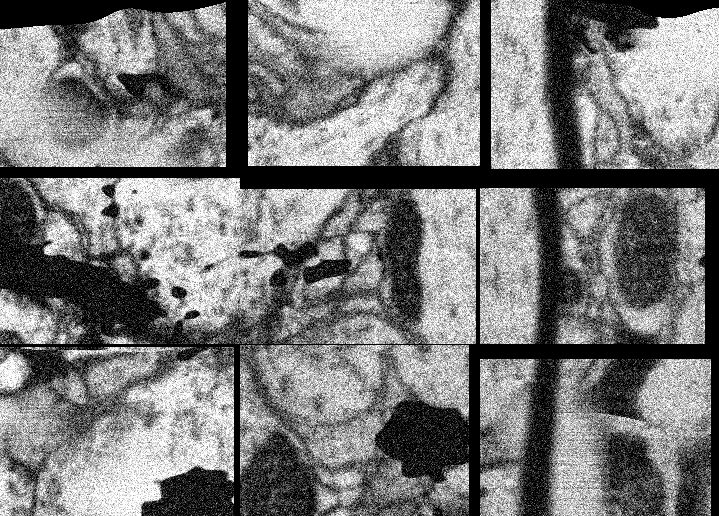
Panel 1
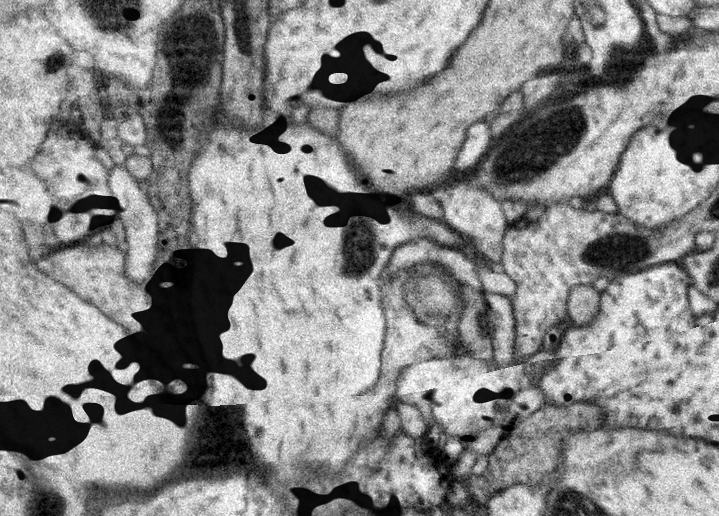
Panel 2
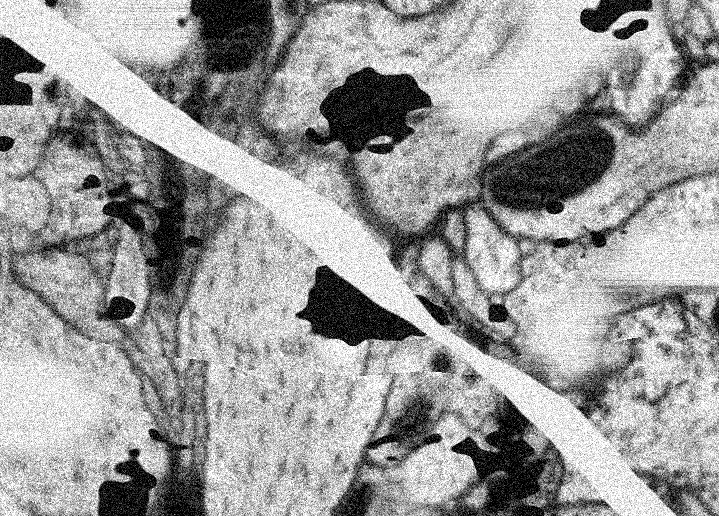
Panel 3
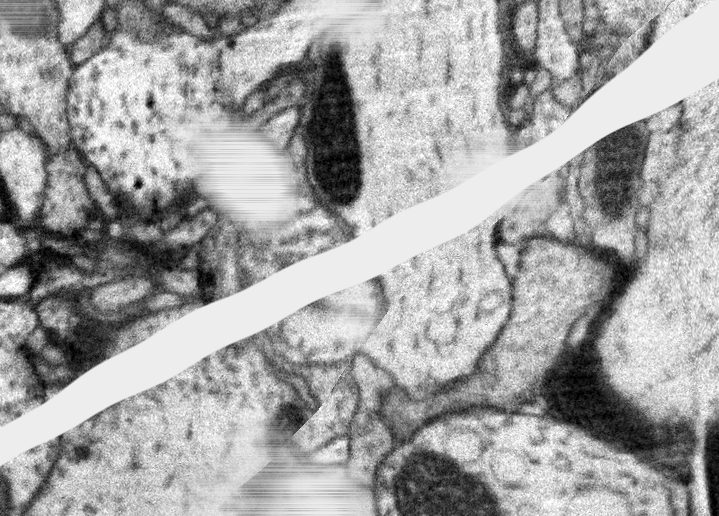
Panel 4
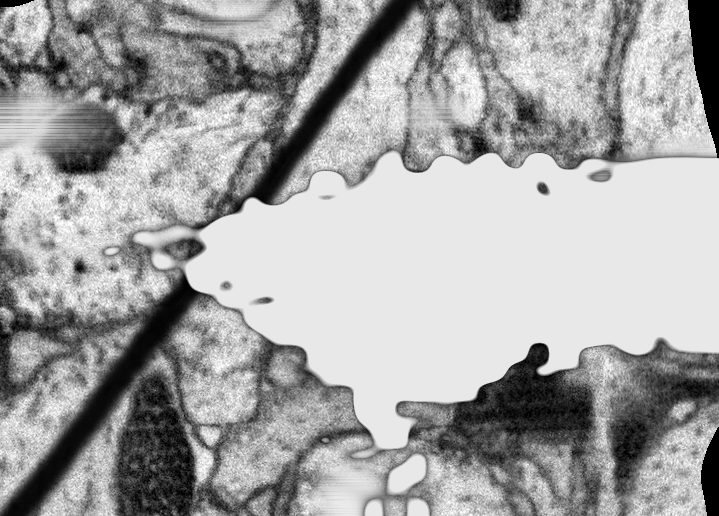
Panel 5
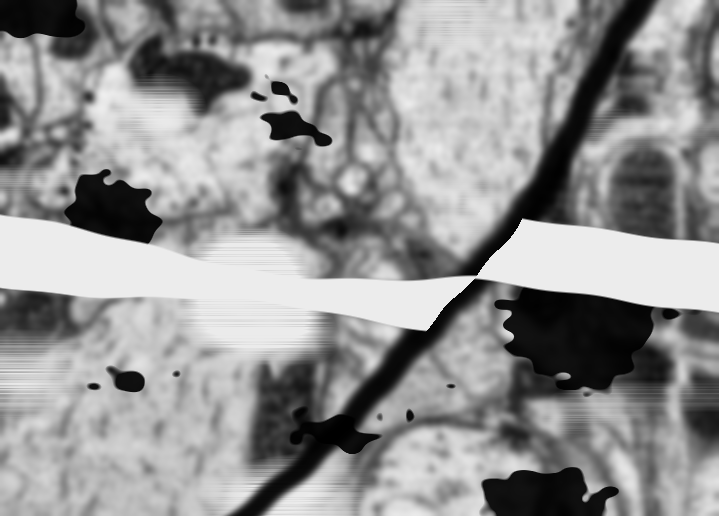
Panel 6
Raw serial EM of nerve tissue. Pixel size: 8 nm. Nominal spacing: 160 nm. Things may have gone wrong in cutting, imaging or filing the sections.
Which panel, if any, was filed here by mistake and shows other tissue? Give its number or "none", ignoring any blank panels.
none

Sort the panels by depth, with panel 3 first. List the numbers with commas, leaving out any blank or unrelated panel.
3, 2, 4, 1, 5, 6

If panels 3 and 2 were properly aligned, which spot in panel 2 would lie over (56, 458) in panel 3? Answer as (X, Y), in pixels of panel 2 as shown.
(96, 439)

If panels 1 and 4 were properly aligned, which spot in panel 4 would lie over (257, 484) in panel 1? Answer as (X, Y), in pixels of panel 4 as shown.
(277, 425)

